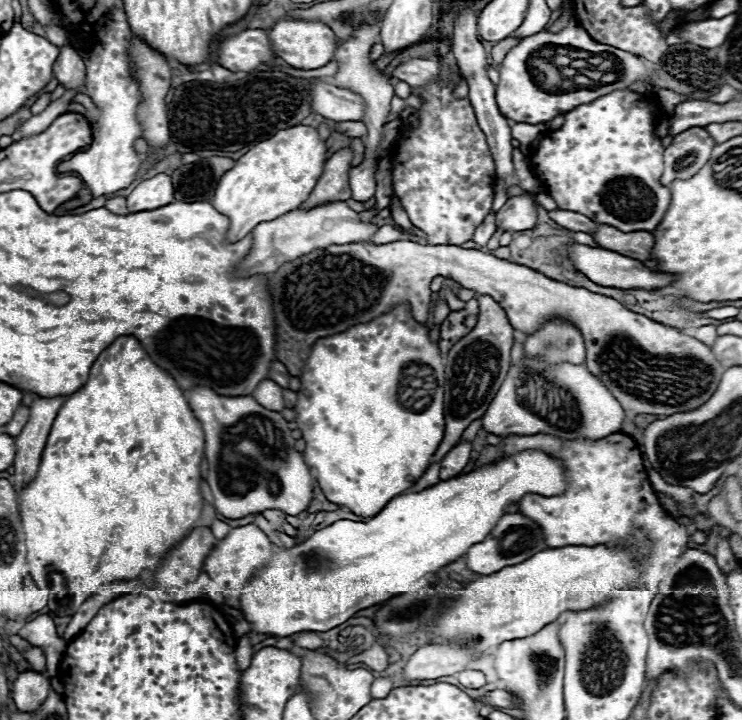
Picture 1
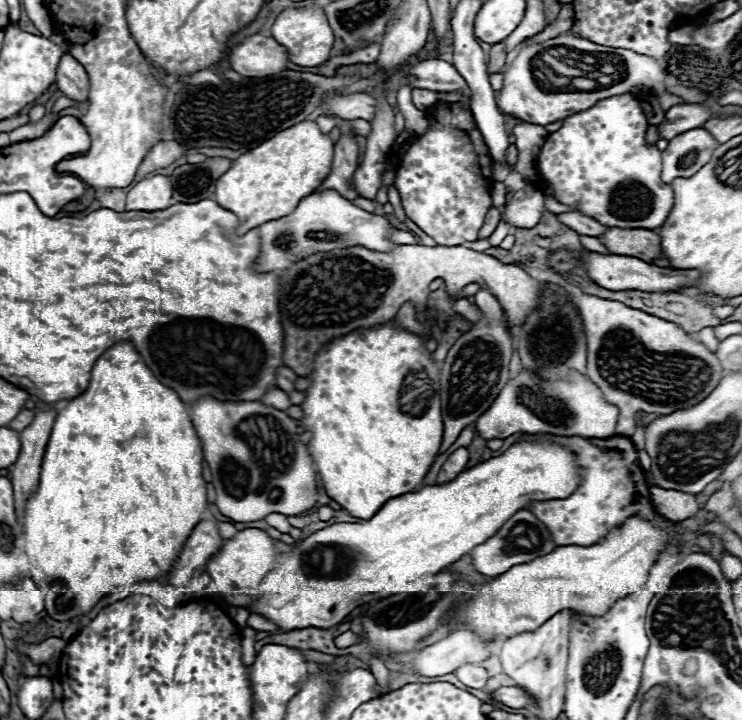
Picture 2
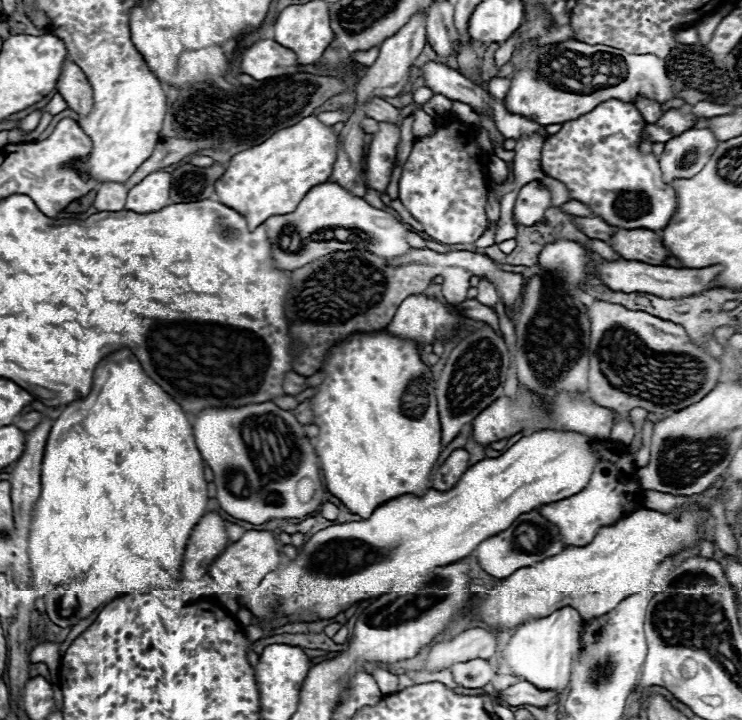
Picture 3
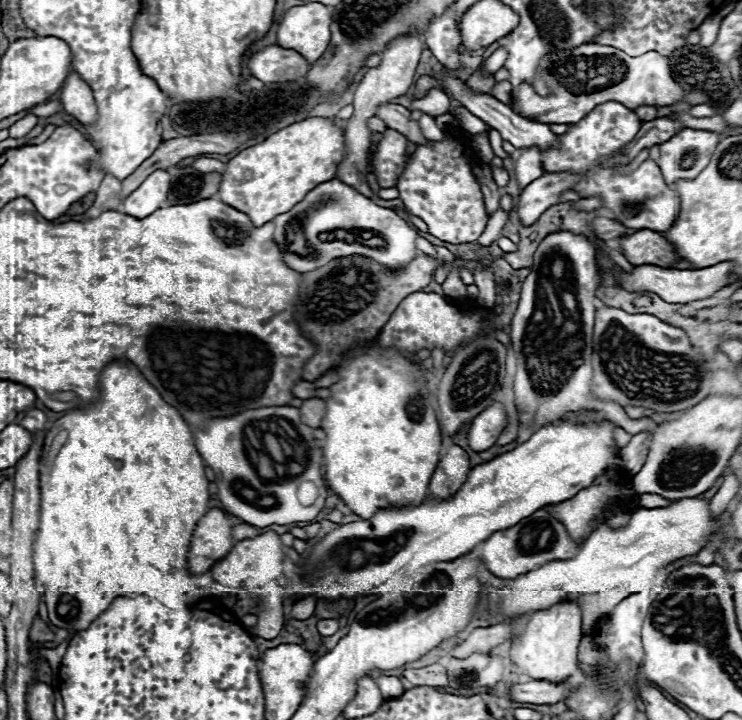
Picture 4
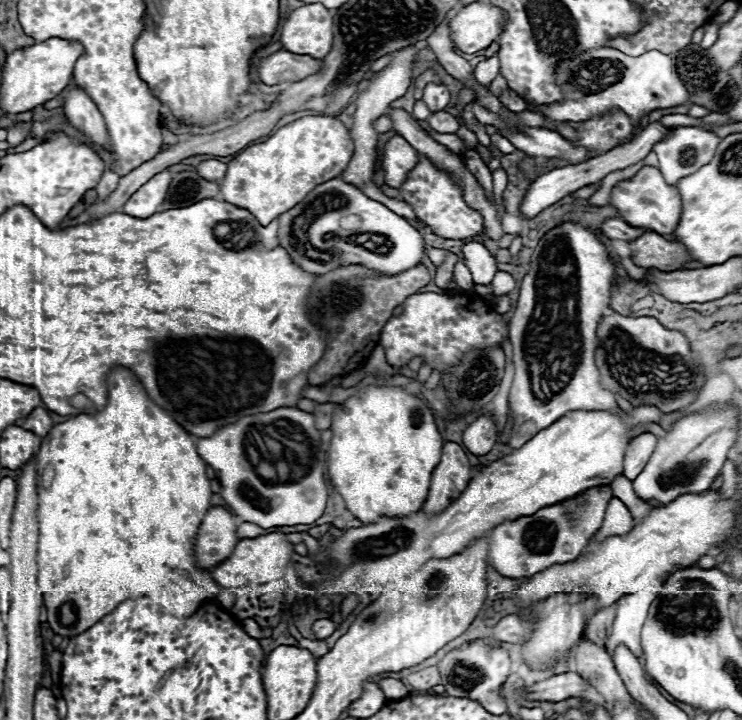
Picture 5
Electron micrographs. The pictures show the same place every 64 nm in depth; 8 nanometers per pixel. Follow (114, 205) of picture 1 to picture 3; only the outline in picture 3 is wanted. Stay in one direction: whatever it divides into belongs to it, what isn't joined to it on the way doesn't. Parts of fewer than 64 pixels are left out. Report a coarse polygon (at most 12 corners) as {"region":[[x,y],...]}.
{"region":[[106,182],[98,188],[94,206],[118,212],[126,202],[126,186]]}

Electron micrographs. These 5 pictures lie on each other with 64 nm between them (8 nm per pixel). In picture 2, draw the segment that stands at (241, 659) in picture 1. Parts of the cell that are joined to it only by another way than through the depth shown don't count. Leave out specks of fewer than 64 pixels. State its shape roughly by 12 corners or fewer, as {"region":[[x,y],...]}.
{"region":[[256,630],[242,632],[242,664],[252,666],[256,658]]}

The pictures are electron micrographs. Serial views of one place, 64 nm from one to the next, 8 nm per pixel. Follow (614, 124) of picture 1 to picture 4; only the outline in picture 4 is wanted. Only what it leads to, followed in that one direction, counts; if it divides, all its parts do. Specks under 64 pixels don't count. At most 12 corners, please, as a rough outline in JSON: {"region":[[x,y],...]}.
{"region":[[618,102],[568,124],[542,150],[546,172],[582,176],[626,228],[666,232],[680,198],[648,158],[622,156],[642,120]]}

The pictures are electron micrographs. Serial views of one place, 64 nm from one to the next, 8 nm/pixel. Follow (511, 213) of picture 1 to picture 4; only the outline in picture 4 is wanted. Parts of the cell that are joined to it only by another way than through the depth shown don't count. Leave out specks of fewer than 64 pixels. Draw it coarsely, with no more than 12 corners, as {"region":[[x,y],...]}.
{"region":[[546,172],[518,198],[518,218],[534,224],[560,194],[578,182]]}

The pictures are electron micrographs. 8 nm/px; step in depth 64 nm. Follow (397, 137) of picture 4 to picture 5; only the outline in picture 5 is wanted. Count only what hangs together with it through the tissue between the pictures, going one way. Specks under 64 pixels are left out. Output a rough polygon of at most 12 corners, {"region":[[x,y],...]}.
{"region":[[392,136],[380,156],[384,184],[398,188],[418,152]]}

